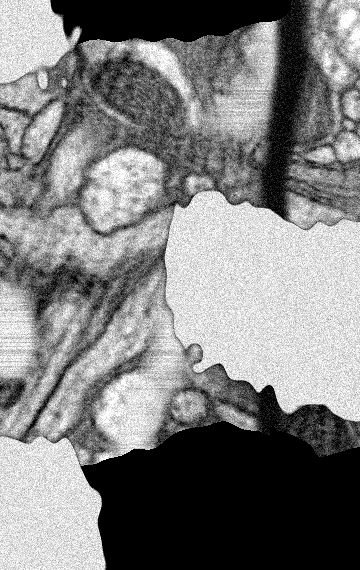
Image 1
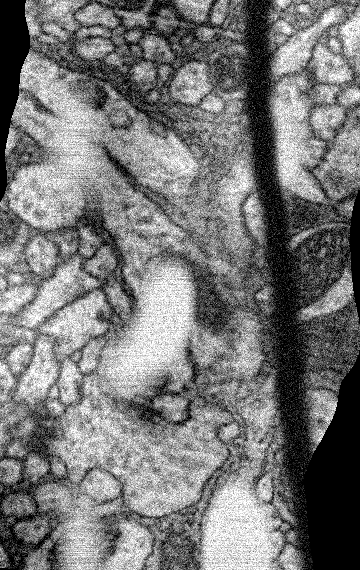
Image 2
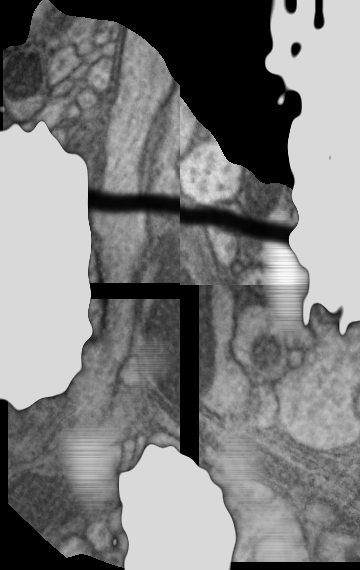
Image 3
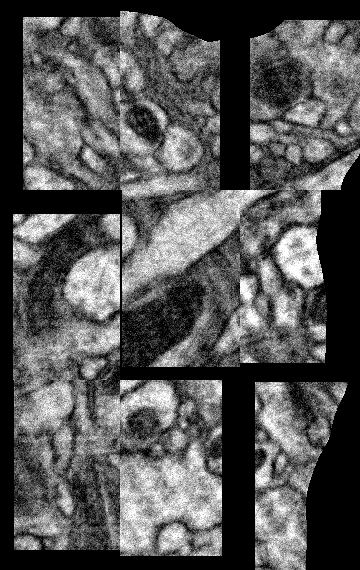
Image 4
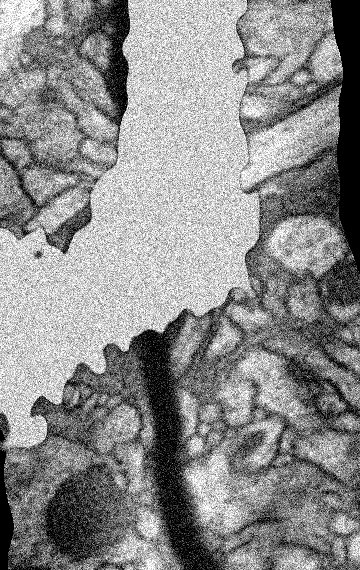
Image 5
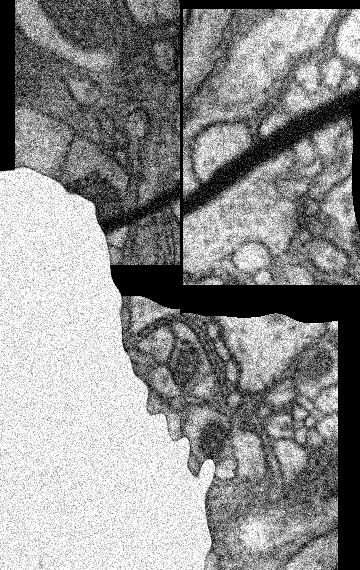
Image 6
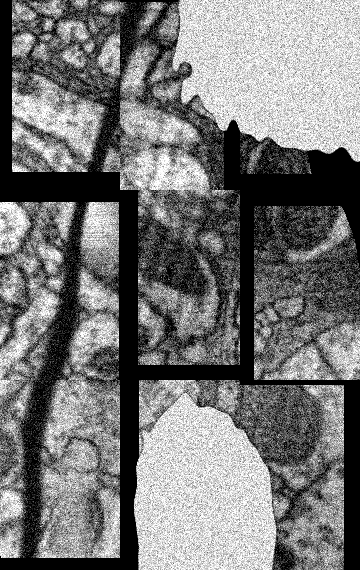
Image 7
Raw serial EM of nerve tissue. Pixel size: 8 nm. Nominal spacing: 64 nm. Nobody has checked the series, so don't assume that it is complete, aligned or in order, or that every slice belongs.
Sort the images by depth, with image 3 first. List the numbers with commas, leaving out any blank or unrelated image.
3, 4, 5, 7, 2, 1, 6

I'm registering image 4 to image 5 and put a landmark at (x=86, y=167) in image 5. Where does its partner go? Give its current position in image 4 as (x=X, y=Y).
(x=84, y=175)

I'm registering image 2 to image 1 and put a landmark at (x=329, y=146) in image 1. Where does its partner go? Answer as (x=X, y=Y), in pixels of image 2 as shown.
(x=270, y=499)

